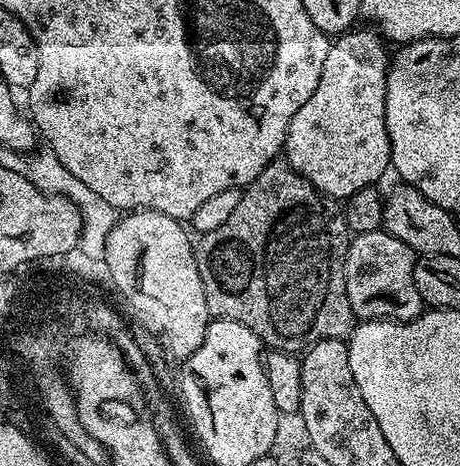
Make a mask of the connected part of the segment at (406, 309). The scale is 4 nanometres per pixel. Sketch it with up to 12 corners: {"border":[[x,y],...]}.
{"border":[[384,228],[353,235],[355,319],[410,322],[424,303],[414,250]]}

